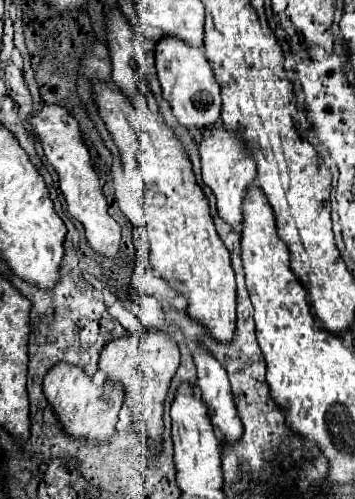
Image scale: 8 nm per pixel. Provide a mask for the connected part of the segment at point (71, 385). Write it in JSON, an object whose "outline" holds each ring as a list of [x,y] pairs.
{"outline":[[[58,361],[48,369],[44,379],[44,393],[54,407],[62,427],[76,439],[88,439],[90,443],[100,443],[112,437],[114,427],[118,423],[118,411],[122,405],[122,389],[118,383],[100,381],[96,377],[88,377],[78,365]]]}

